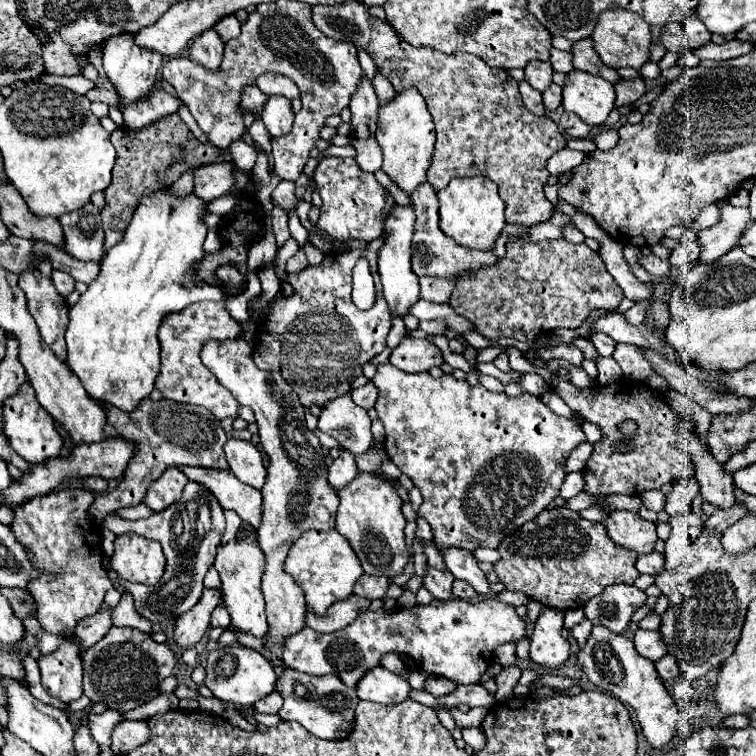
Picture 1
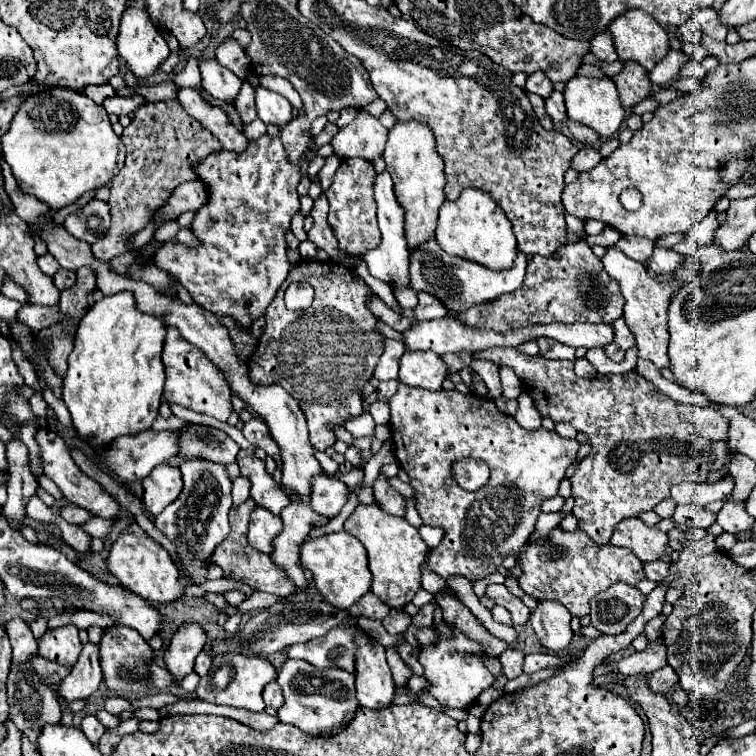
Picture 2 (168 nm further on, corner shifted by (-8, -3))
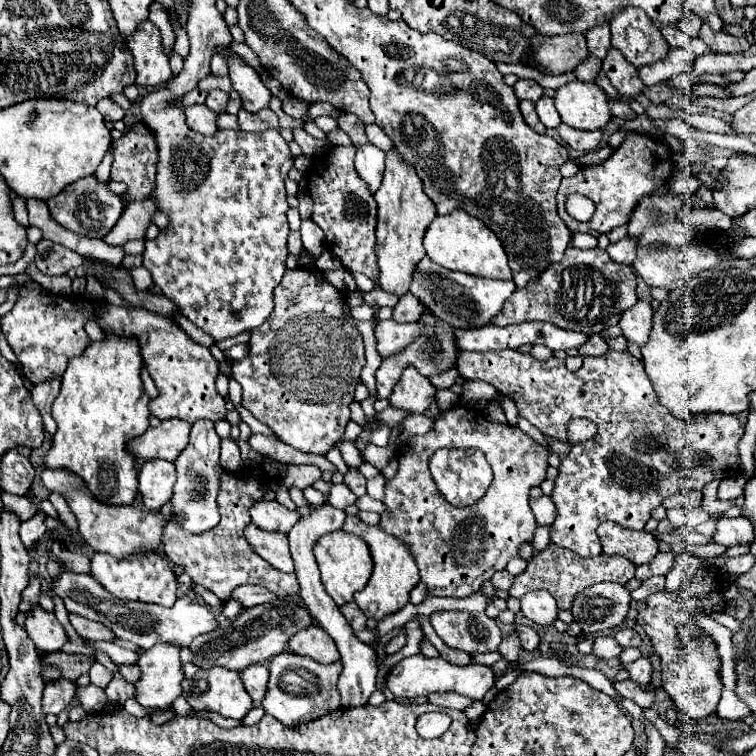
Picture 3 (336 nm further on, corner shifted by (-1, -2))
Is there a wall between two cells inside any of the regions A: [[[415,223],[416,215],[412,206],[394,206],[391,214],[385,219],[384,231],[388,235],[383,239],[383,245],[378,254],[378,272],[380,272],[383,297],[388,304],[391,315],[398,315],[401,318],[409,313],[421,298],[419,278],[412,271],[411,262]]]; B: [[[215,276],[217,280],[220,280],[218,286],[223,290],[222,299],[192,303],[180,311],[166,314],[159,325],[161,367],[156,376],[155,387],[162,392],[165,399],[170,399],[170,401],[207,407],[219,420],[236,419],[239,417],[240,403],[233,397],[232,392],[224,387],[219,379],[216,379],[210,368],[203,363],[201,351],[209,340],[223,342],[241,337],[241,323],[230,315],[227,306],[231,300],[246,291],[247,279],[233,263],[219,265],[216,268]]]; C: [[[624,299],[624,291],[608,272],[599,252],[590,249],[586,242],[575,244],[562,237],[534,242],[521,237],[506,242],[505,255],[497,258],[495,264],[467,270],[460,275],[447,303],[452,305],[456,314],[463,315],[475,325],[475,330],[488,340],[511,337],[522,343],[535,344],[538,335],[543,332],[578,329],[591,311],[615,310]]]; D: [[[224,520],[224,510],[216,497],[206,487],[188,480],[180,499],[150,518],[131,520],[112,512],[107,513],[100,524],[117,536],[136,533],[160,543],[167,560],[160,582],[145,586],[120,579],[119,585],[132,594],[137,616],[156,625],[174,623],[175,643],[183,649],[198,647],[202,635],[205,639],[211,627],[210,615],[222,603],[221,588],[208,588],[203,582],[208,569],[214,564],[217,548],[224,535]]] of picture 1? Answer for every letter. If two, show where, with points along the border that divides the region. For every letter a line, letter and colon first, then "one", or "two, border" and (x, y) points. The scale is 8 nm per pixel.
A: one
B: one
C: one
D: two, border (205, 586), (201, 590), (199, 599), (185, 612), (180, 614), (174, 622)

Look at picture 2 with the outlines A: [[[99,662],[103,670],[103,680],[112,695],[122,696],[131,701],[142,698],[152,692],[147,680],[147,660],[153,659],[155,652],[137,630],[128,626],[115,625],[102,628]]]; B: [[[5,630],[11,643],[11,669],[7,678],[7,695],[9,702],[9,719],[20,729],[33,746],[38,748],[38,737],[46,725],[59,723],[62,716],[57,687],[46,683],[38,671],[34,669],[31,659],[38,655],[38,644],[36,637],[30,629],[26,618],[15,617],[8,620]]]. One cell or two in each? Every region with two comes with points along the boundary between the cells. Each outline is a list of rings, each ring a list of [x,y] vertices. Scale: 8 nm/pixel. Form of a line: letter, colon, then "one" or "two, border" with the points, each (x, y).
A: one
B: one

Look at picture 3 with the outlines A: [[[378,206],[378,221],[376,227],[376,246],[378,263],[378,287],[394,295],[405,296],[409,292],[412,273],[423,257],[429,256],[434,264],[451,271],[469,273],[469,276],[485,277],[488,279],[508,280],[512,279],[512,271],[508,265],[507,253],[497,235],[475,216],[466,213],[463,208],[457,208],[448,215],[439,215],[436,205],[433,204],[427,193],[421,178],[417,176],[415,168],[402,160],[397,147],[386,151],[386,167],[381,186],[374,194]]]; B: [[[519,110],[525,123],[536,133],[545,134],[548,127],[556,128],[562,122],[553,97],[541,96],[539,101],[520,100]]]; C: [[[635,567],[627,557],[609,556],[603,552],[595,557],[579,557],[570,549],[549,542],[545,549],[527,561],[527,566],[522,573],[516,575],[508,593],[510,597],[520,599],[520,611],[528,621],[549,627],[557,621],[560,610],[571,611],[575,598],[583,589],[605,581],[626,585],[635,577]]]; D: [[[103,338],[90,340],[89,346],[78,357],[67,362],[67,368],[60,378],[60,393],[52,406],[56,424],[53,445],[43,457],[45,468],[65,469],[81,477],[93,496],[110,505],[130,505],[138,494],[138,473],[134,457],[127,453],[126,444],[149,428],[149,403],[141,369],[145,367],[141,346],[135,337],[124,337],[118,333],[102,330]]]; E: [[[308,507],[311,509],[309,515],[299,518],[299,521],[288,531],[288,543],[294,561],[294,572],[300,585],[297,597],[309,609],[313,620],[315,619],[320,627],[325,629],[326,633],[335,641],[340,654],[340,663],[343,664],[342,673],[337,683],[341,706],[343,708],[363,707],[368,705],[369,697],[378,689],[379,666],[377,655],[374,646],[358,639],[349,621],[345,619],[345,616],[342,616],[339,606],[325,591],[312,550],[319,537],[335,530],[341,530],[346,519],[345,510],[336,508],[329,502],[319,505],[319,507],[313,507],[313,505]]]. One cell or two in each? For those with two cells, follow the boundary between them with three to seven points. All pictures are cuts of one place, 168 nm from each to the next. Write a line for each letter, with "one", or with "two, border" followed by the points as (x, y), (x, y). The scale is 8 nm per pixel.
A: two, border (437, 213), (428, 223), (422, 236), (422, 244), (426, 255)
B: two, border (535, 103), (536, 115), (547, 128)
C: two, border (519, 598), (531, 590), (544, 589), (552, 596), (559, 610)
D: one
E: one

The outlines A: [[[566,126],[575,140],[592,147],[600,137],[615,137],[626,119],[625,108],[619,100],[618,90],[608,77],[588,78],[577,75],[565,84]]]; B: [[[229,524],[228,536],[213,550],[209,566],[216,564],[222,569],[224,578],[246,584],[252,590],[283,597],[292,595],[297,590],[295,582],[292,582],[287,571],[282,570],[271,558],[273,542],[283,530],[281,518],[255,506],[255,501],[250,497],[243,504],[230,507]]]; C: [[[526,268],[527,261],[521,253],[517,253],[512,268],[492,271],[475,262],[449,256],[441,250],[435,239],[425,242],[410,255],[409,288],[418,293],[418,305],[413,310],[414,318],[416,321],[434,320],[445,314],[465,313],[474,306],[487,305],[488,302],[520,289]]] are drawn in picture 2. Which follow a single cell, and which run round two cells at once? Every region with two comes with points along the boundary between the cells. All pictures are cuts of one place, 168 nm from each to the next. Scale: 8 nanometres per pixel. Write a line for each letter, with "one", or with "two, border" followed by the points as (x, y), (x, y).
A: two, border (568, 119), (580, 121), (588, 125), (601, 136)
B: two, border (255, 506), (250, 512), (246, 541), (252, 548), (270, 555)
C: two, border (418, 293), (427, 292), (432, 295), (443, 306), (446, 313)

